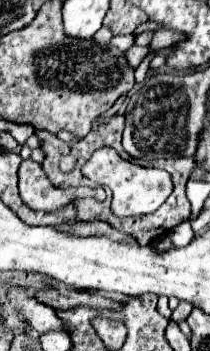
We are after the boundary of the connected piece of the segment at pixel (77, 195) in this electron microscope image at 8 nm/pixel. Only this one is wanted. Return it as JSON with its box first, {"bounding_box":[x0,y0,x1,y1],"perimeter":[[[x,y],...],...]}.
{"bounding_box":[19,158,89,210],"perimeter":[[[27,158],[19,166],[19,194],[31,210],[55,210],[89,196],[89,188],[55,188],[39,162]]]}

